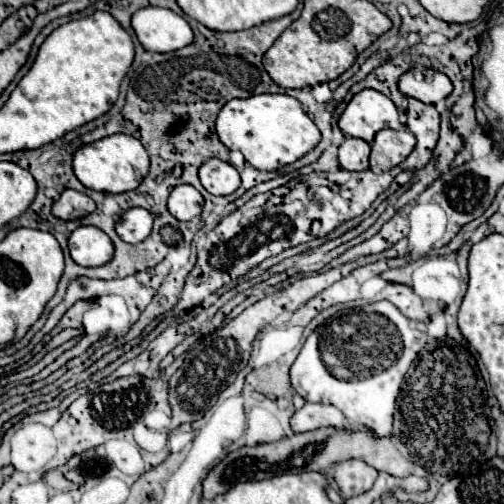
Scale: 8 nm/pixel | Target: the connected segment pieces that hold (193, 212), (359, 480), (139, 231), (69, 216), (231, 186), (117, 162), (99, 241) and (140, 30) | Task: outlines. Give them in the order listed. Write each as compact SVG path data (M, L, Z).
M177 185L169 195L169 211L179 221L191 221L203 211L203 195L191 185Z
M343 461L333 467L333 477L341 489L341 497L349 499L369 491L377 479L377 471L363 461Z
M133 207L121 217L121 221L115 225L115 229L123 241L137 245L149 237L151 225L153 225L153 215L147 209Z
M65 189L61 193L61 197L53 203L53 215L65 221L75 221L75 219L83 219L85 215L95 211L95 203L91 197L87 197L85 193L73 191L73 189Z
M221 159L205 161L205 165L201 165L199 179L211 195L231 195L241 185L237 169Z
M117 133L117 135L109 135L91 145L81 147L73 155L73 171L87 189L103 191L103 193L125 193L125 191L137 189L139 183L147 177L149 155L139 139Z
M79 227L71 233L69 251L77 265L101 267L113 259L115 245L107 233L97 227Z
M143 7L133 13L133 31L139 43L151 53L177 51L193 41L189 23L163 7Z

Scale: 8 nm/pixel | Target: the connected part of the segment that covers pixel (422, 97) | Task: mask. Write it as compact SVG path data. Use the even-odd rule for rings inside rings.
M425 69L423 75L419 75L419 77L413 71L405 73L405 77L401 77L401 81L399 81L399 89L407 97L419 99L421 103L435 105L453 91L453 85L451 85L449 77L445 77L443 73Z

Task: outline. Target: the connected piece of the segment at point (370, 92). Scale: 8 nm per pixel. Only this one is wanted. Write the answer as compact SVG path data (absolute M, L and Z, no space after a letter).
M363 89L351 99L347 109L339 117L339 127L345 135L371 143L377 131L385 127L401 129L403 125L399 121L397 107L387 95L375 89Z

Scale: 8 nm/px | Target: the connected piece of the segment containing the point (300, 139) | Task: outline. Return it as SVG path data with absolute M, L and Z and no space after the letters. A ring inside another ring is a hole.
M253 95L249 99L229 101L217 117L217 133L219 133L221 143L227 149L241 151L245 155L247 163L259 171L277 171L289 163L295 163L297 159L307 155L311 149L315 149L317 143L321 141L321 133L319 133L317 125L301 109L301 103L289 95Z

